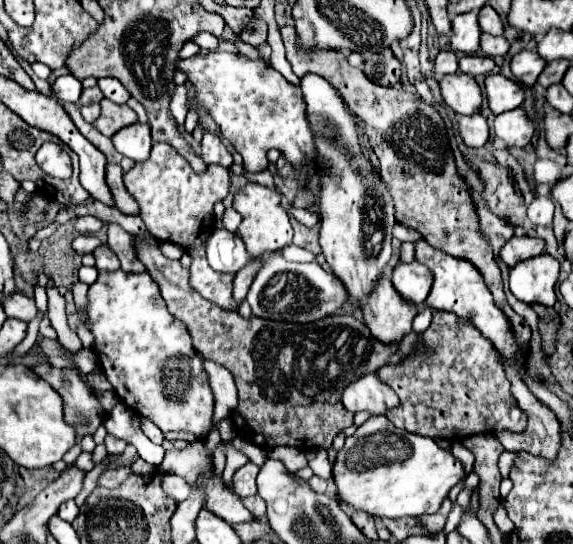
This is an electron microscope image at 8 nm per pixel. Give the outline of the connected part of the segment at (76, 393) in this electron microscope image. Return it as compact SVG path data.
M42 362L34 372L46 380L64 400L64 414L70 424L76 424L78 440L86 434L94 434L104 422L106 412L102 410L98 398L86 388L76 370L60 370Z

